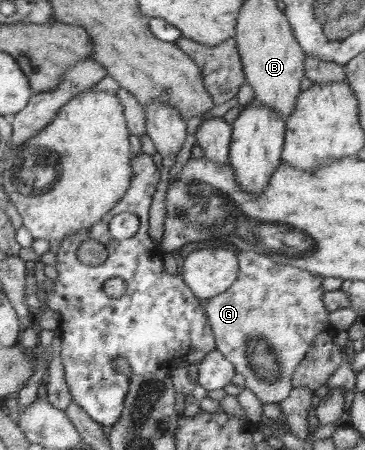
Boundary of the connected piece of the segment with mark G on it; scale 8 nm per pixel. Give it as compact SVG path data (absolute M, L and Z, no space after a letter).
M240 251L237 256L237 275L234 282L216 296L202 302L203 312L211 328L215 349L231 362L235 373L244 379L244 388L250 390L260 404L278 403L288 396L294 369L310 348L314 337L329 325L328 311L322 302L323 277L287 264L274 262L256 251Z

